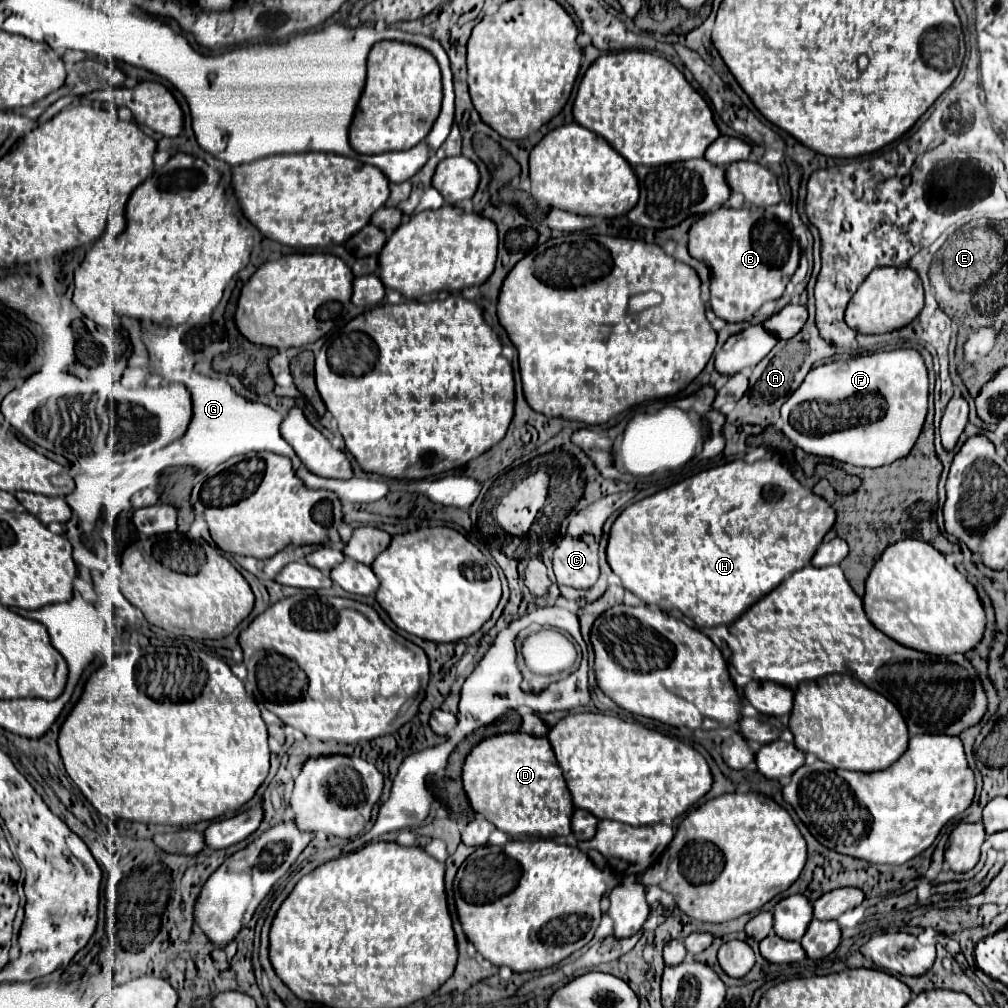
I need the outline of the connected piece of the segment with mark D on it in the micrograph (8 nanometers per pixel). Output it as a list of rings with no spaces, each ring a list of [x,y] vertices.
[[[519,730],[517,733],[503,733],[483,739],[465,759],[463,787],[467,791],[471,807],[487,817],[487,821],[491,821],[499,831],[511,837],[535,835],[543,839],[553,839],[571,835],[571,817],[575,805],[547,737],[533,737]]]

